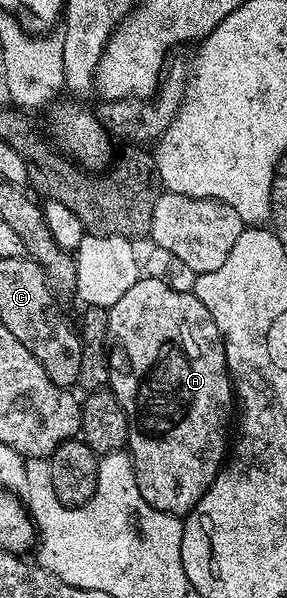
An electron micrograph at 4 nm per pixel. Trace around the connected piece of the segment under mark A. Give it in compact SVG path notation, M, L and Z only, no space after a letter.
M140 277L131 289L126 290L125 295L121 297L116 304L111 306L107 312L107 333L119 348L113 351L113 366L109 371L110 390L119 393L127 383L127 371L135 371L139 378L139 400L135 403L135 412L132 410L127 424L127 442L126 450L131 457L131 463L135 466L135 476L137 477L137 489L141 489L141 497L149 501L162 511L168 511L171 515L180 517L186 516L188 511L192 511L197 505L197 501L207 492L209 485L214 481L215 474L225 462L225 456L229 451L229 439L227 443L227 422L233 419L233 384L231 382L231 373L227 369L227 358L223 348L223 338L205 305L190 290L178 291L175 287L170 287L167 283L162 283L159 279L146 279Z

